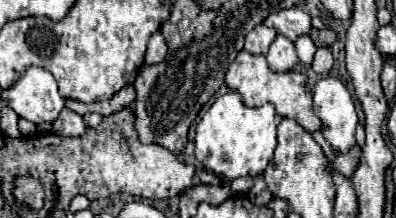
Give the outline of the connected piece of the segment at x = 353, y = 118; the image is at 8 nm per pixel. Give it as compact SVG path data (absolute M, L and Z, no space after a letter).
M320 78L314 86L314 112L324 122L324 138L336 152L346 152L356 144L354 128L358 124L354 100L340 78Z

